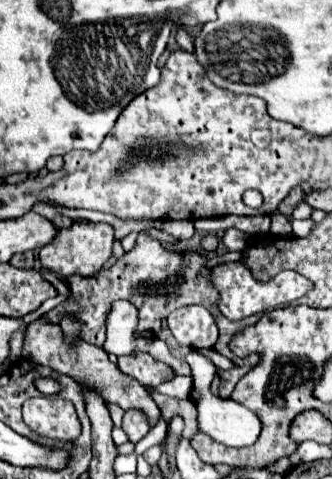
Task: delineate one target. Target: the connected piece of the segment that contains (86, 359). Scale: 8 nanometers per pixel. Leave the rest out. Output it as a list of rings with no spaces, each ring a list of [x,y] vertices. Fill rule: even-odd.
[[[43,317],[29,323],[29,327],[25,331],[25,339],[23,339],[21,357],[31,359],[39,365],[47,365],[47,367],[55,369],[57,373],[73,377],[77,383],[83,383],[83,385],[97,389],[107,403],[117,403],[125,411],[127,409],[141,409],[149,417],[151,427],[157,423],[159,407],[155,405],[155,401],[149,397],[149,393],[145,391],[145,387],[141,383],[137,383],[135,379],[129,379],[127,373],[123,373],[113,361],[109,361],[107,353],[101,347],[95,347],[95,345],[85,343],[85,341],[65,343],[61,327],[55,323],[45,323]]]

